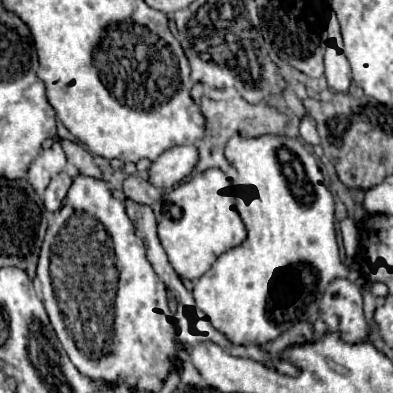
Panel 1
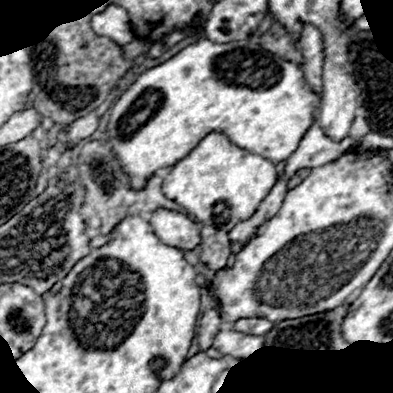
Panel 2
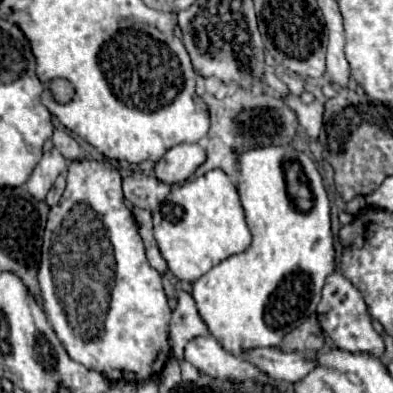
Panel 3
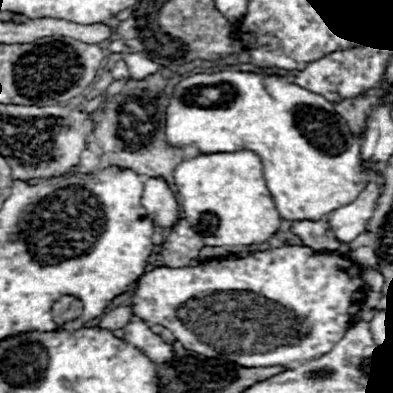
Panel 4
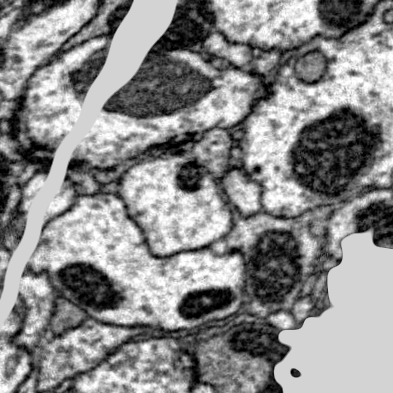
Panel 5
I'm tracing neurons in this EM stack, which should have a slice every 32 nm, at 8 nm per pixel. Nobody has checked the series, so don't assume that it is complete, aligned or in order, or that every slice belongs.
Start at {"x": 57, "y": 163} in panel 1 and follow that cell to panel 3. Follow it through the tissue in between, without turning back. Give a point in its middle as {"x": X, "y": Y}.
{"x": 51, "y": 165}

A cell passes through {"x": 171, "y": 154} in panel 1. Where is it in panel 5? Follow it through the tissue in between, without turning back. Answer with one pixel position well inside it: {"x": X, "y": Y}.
{"x": 243, "y": 196}

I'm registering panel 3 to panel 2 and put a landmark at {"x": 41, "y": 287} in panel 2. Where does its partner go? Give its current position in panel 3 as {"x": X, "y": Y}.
{"x": 182, "y": 17}

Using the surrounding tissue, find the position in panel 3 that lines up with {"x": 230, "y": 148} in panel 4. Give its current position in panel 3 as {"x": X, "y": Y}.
{"x": 251, "y": 220}

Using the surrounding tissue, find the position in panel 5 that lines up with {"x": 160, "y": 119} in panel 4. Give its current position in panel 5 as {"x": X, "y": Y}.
{"x": 254, "y": 270}

